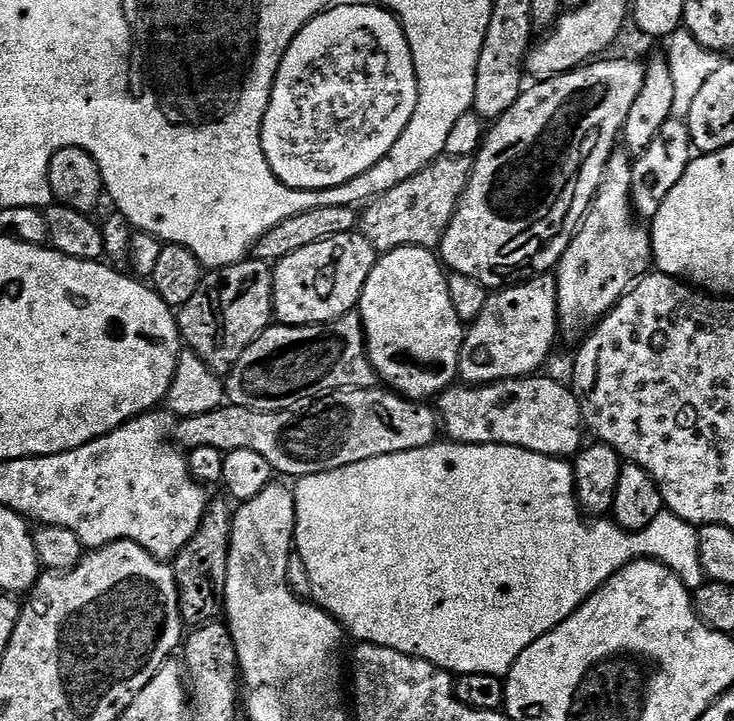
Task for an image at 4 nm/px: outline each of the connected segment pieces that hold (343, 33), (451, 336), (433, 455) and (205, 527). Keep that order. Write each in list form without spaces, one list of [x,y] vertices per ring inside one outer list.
[[[343,7],[326,10],[312,19],[294,38],[294,42],[287,48],[282,62],[279,64],[278,74],[275,76],[275,84],[272,87],[271,98],[296,98],[296,88],[320,88],[326,92],[326,96],[334,96],[336,104],[346,108],[346,104],[376,106],[378,112],[378,130],[370,136],[370,140],[364,140],[364,148],[358,150],[360,158],[354,164],[352,170],[346,172],[326,172],[328,180],[320,184],[328,184],[331,188],[344,185],[355,177],[360,177],[368,169],[372,169],[394,146],[394,142],[401,137],[402,130],[409,124],[417,109],[419,96],[419,80],[416,67],[413,64],[413,54],[410,50],[408,36],[401,26],[399,17],[382,7]]]
[[[396,248],[393,252],[383,253],[377,259],[374,270],[370,270],[370,278],[366,278],[358,315],[364,326],[368,360],[377,377],[391,391],[409,400],[428,402],[457,383],[466,328],[460,323],[458,314],[454,314],[446,269],[435,251],[426,248]]]
[[[437,442],[422,450],[406,450],[402,454],[386,454],[382,458],[366,458],[366,462],[354,462],[354,466],[342,466],[338,470],[326,470],[326,474],[310,474],[299,477],[294,484],[296,497],[296,535],[294,552],[306,562],[310,574],[308,588],[311,599],[324,612],[340,622],[353,641],[386,646],[407,656],[430,662],[457,677],[470,674],[490,674],[507,677],[518,654],[526,650],[538,638],[557,628],[590,594],[594,594],[618,570],[636,560],[657,560],[664,564],[690,590],[702,587],[706,577],[698,554],[698,531],[693,525],[667,510],[658,514],[650,526],[641,532],[627,532],[611,519],[596,518],[586,522],[576,502],[576,483],[572,477],[572,464],[559,455],[543,456],[537,452],[519,449],[512,445],[470,445],[453,442]]]
[[[213,499],[209,503],[199,530],[172,564],[175,570],[176,588],[179,590],[181,621],[190,628],[211,623],[217,617],[216,612],[218,614],[218,596],[217,593],[216,596],[214,594],[214,584],[220,590],[225,586],[229,539],[232,537],[234,515],[231,503],[227,499],[224,500]]]

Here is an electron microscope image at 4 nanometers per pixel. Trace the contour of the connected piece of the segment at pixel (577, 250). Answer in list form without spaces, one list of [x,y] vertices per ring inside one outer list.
[[[627,151],[613,152],[604,168],[602,182],[596,187],[588,215],[554,269],[557,309],[564,310],[567,304],[572,304],[572,320],[559,321],[561,333],[584,334],[595,328],[653,263],[649,229],[638,222],[632,207],[633,163]]]

